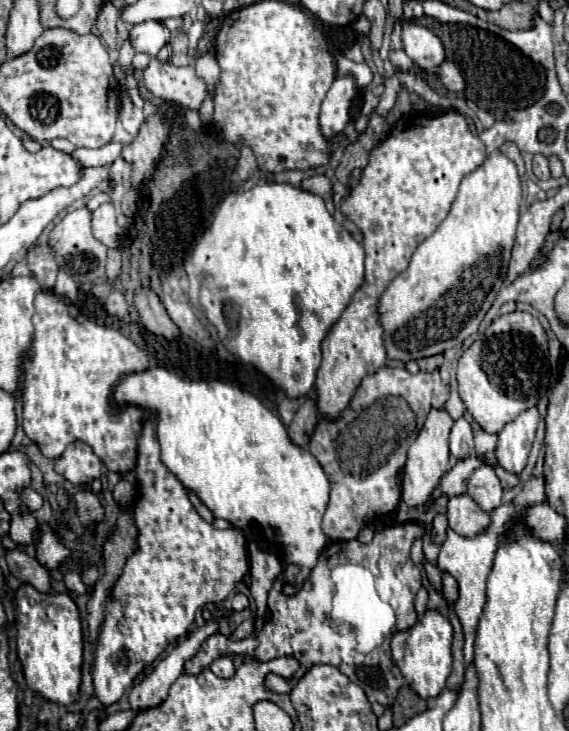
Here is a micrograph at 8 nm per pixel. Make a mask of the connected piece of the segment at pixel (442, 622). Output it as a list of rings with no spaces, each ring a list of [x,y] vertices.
[[[425,610],[411,628],[401,630],[391,638],[393,662],[399,666],[407,684],[425,700],[435,698],[445,688],[445,680],[451,674],[451,642],[453,628],[437,610]]]

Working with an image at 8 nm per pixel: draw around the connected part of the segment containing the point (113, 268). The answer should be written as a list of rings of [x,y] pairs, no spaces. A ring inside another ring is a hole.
[[[113,248],[109,250],[109,256],[107,256],[107,280],[113,282],[119,272],[121,272],[121,254],[117,248]]]

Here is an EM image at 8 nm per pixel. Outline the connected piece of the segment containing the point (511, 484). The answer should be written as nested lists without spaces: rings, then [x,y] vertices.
[[[493,462],[493,468],[495,468],[495,472],[497,472],[497,476],[499,476],[501,484],[503,484],[503,488],[515,488],[519,484],[519,474],[503,470],[497,462]]]

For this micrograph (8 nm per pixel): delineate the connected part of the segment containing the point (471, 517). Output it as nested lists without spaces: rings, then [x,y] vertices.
[[[469,494],[453,496],[447,504],[447,520],[449,528],[453,528],[461,536],[475,536],[489,524],[489,514],[477,506],[477,502]]]

